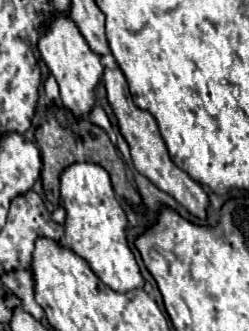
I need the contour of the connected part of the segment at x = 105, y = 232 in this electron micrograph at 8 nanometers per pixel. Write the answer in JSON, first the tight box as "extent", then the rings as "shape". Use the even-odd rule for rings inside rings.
{"extent":[60,163,144,293],"shape":[[[74,163],[60,175],[60,195],[66,209],[64,241],[62,245],[82,257],[90,269],[116,293],[128,293],[144,287],[144,277],[136,263],[132,249],[128,247],[126,213],[116,199],[106,169],[94,163]]]}

